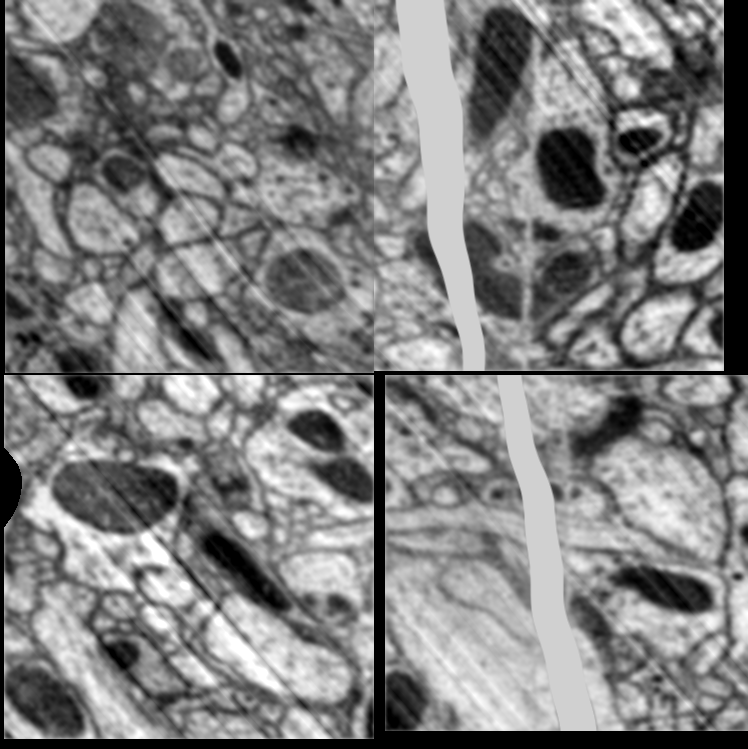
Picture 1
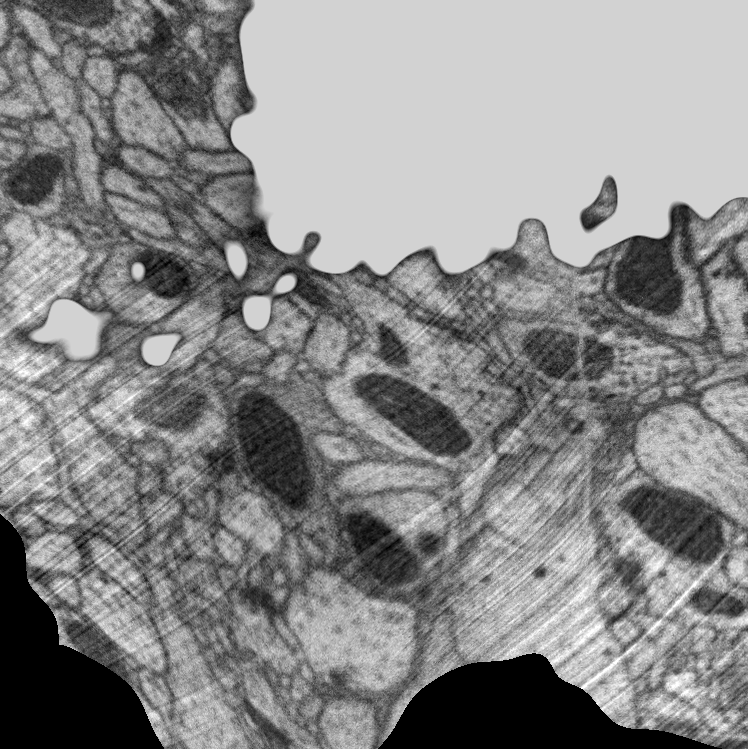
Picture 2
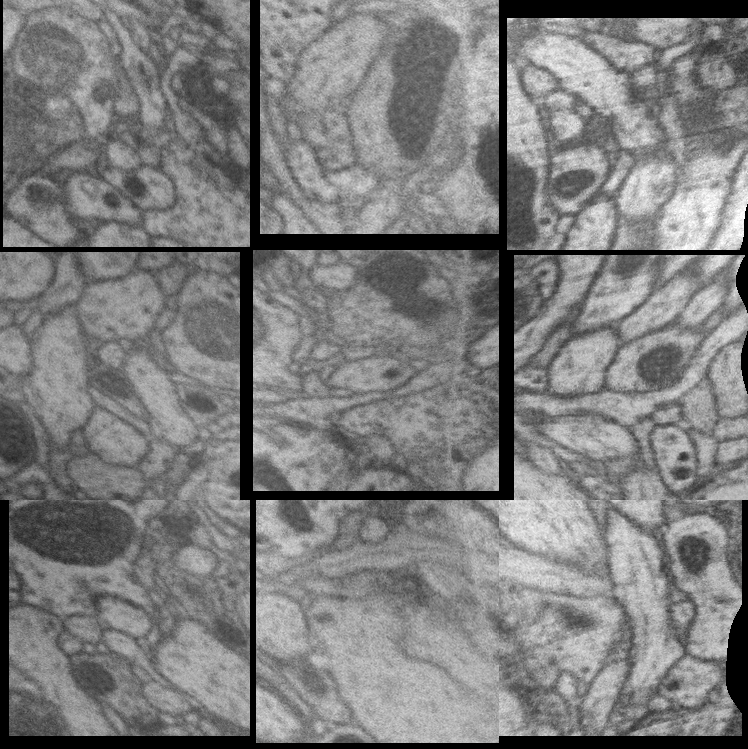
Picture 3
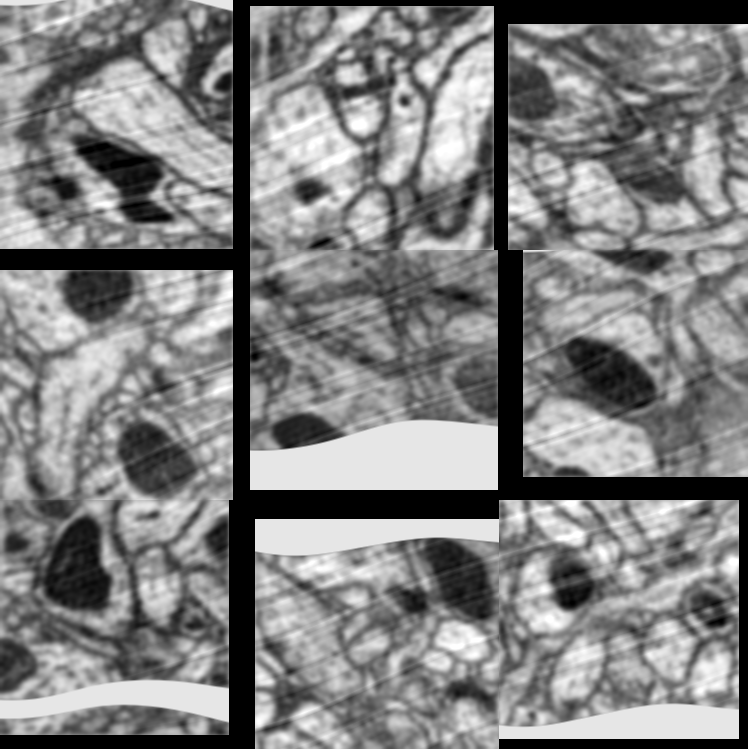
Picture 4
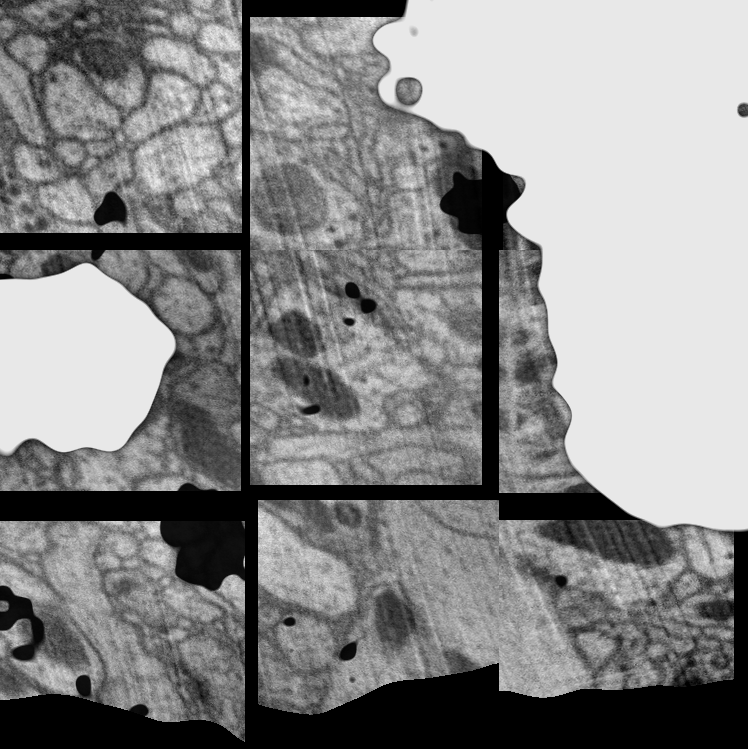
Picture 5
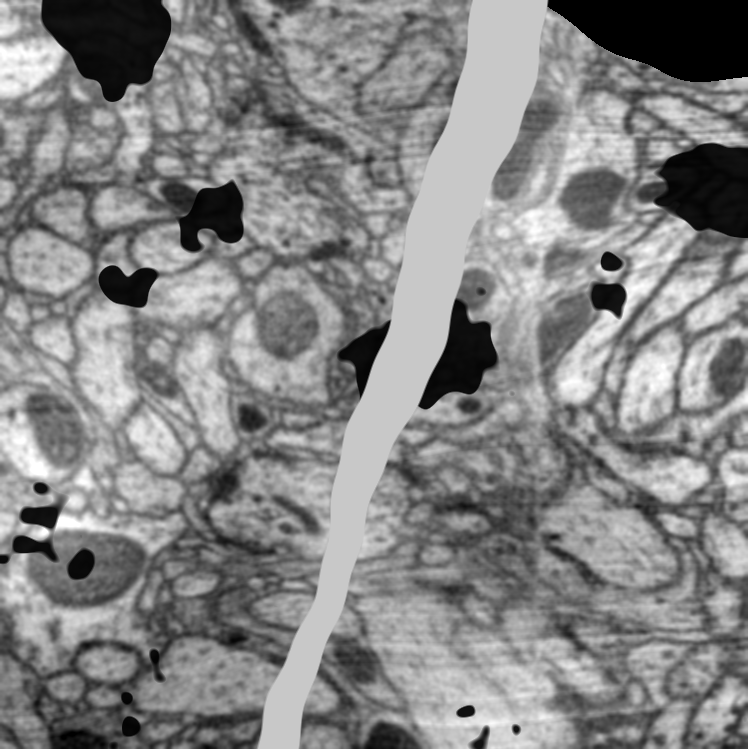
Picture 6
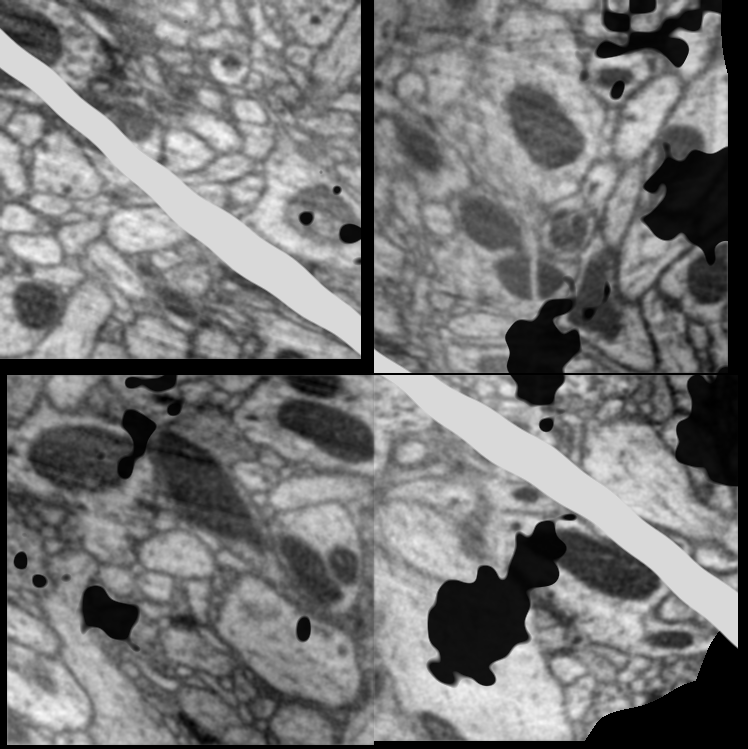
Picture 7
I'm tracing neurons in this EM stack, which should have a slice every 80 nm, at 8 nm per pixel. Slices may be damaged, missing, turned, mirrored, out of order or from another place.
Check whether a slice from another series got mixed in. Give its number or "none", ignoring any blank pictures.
none

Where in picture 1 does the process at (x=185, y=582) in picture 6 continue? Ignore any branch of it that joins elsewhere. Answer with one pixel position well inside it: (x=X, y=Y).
(x=253, y=527)

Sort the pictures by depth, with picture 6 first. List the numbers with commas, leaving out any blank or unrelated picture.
6, 3, 1, 5, 7, 2, 4

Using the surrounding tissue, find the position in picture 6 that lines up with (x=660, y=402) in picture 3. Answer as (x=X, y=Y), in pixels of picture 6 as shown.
(x=730, y=418)

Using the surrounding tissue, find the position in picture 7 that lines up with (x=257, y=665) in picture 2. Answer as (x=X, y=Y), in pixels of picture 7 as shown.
(x=196, y=677)

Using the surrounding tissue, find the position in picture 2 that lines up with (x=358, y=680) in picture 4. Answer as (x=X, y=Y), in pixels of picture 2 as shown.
(x=161, y=542)

